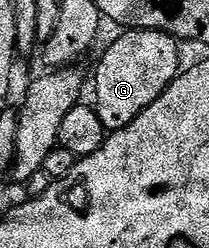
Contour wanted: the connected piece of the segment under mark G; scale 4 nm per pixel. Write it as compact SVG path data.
M128 30L120 35L124 36L118 37L96 64L94 107L98 118L102 118L102 126L109 133L130 126L130 122L155 102L182 71L181 45L173 37L164 32L143 30Z

